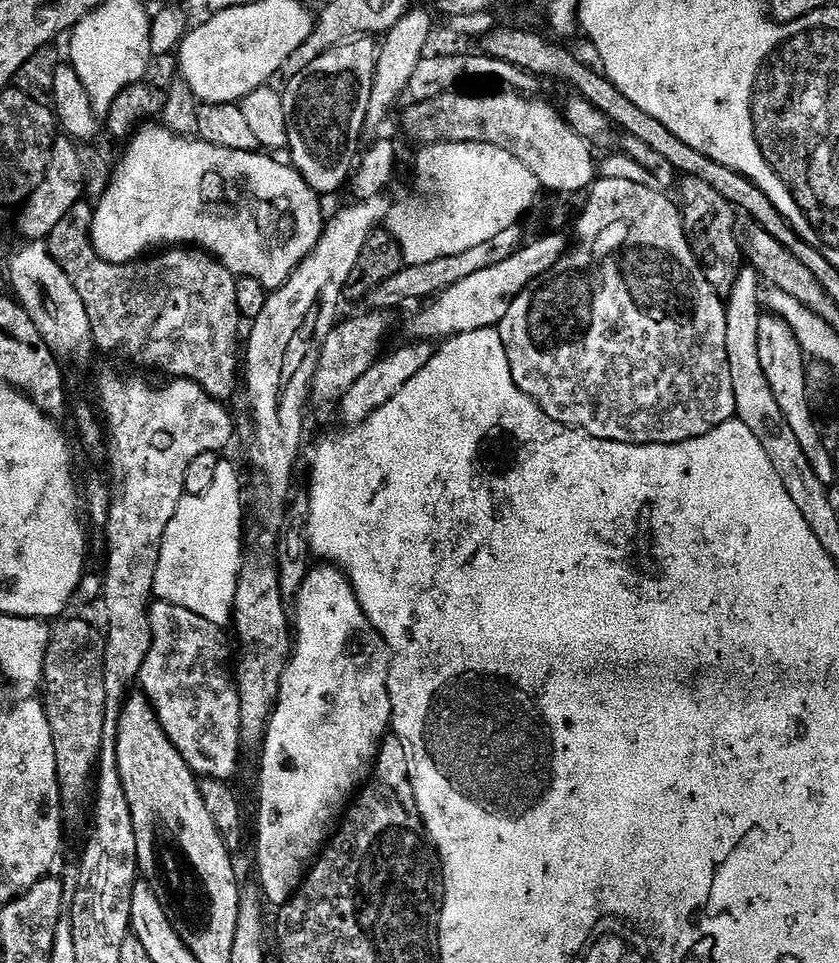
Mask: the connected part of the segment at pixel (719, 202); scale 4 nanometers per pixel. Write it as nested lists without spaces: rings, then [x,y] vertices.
[[[685,176],[682,183],[684,185],[680,188],[678,204],[682,209],[684,233],[710,286],[722,298],[727,297],[729,292],[724,289],[724,282],[730,275],[739,272],[744,264],[743,252],[736,238],[737,213],[733,206],[718,194],[718,190],[706,186],[706,182],[696,180],[693,176]]]

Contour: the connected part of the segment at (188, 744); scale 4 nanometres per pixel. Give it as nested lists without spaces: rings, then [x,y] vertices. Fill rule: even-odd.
[[[157,599],[155,603],[148,609],[148,617],[150,618],[150,630],[152,631],[152,641],[150,642],[150,650],[146,654],[146,662],[140,667],[138,684],[143,695],[152,701],[152,709],[156,712],[156,717],[162,722],[162,726],[168,731],[168,737],[174,742],[174,746],[178,750],[178,754],[182,754],[182,758],[186,758],[186,762],[191,766],[193,772],[200,778],[228,778],[231,772],[236,768],[236,759],[242,753],[242,745],[240,742],[240,692],[236,689],[233,669],[228,669],[228,663],[233,663],[234,652],[228,649],[228,636],[224,633],[225,629],[221,625],[214,622],[206,622],[206,618],[202,618],[202,614],[194,614],[194,610],[186,610],[186,606],[174,606],[170,600]]]

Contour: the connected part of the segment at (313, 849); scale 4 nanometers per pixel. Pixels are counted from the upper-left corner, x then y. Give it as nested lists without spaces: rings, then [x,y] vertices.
[[[327,562],[319,566],[321,568],[309,567],[308,577],[302,582],[300,593],[294,601],[294,647],[280,679],[280,693],[276,699],[276,706],[272,709],[272,715],[268,718],[262,741],[264,753],[260,756],[260,817],[256,820],[256,872],[260,875],[258,888],[263,899],[268,904],[269,902],[276,904],[275,906],[284,905],[296,893],[296,889],[300,887],[309,871],[309,862],[319,857],[333,831],[332,819],[336,815],[337,819],[345,811],[346,805],[357,795],[361,785],[372,775],[372,769],[376,766],[376,756],[380,752],[380,743],[389,735],[392,722],[392,695],[388,693],[390,645],[368,621],[368,615],[362,610],[348,575]]]

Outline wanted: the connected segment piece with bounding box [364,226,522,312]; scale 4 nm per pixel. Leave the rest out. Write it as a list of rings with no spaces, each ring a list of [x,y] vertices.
[[[513,226],[502,230],[502,234],[494,234],[490,242],[482,242],[482,246],[474,246],[471,250],[462,250],[462,254],[454,254],[446,258],[434,258],[434,262],[425,264],[410,264],[400,269],[394,278],[386,278],[386,282],[376,286],[374,290],[365,296],[364,304],[370,310],[388,312],[390,308],[396,308],[412,300],[427,301],[437,297],[448,287],[454,286],[460,279],[469,278],[470,274],[476,274],[480,270],[494,266],[503,259],[510,258],[521,247],[519,227]]]

